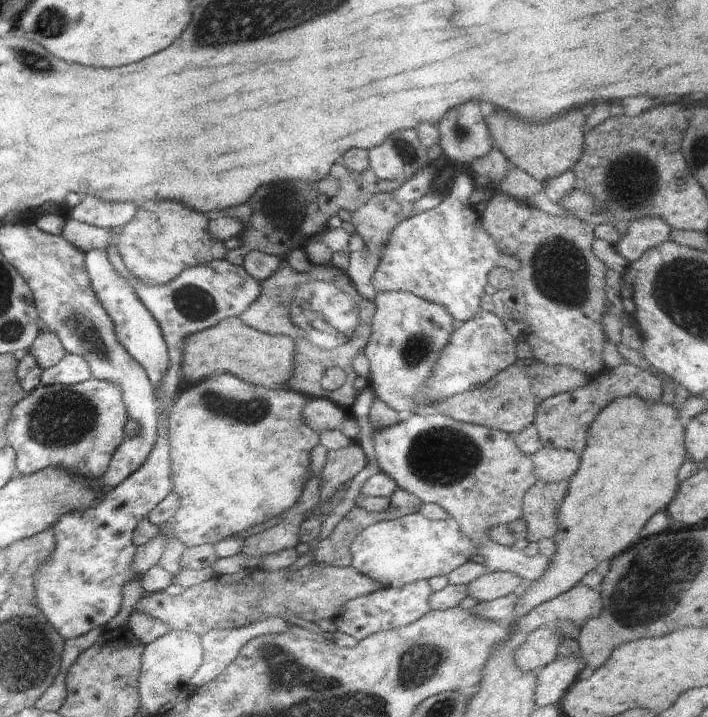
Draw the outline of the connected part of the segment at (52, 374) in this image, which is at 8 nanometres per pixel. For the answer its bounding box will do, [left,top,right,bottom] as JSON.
[41,353,92,386]

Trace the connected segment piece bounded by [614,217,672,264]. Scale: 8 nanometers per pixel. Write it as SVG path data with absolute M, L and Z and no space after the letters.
M646 217L631 222L614 245L618 254L630 264L649 248L670 240L671 226L660 217Z

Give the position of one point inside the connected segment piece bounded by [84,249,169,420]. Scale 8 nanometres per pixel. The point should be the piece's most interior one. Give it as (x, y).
(135, 327)

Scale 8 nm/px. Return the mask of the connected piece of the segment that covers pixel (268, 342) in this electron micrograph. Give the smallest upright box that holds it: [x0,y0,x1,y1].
[183,317,295,390]

